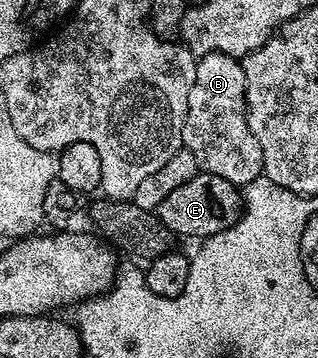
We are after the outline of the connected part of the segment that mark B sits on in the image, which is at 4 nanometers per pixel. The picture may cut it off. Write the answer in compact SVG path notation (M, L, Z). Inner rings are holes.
M212 52L198 59L195 82L187 94L187 114L181 142L188 152L195 154L198 169L207 174L215 174L238 186L250 184L256 176L262 175L263 150L259 150L259 142L255 134L251 134L251 126L245 117L245 69L238 57Z

